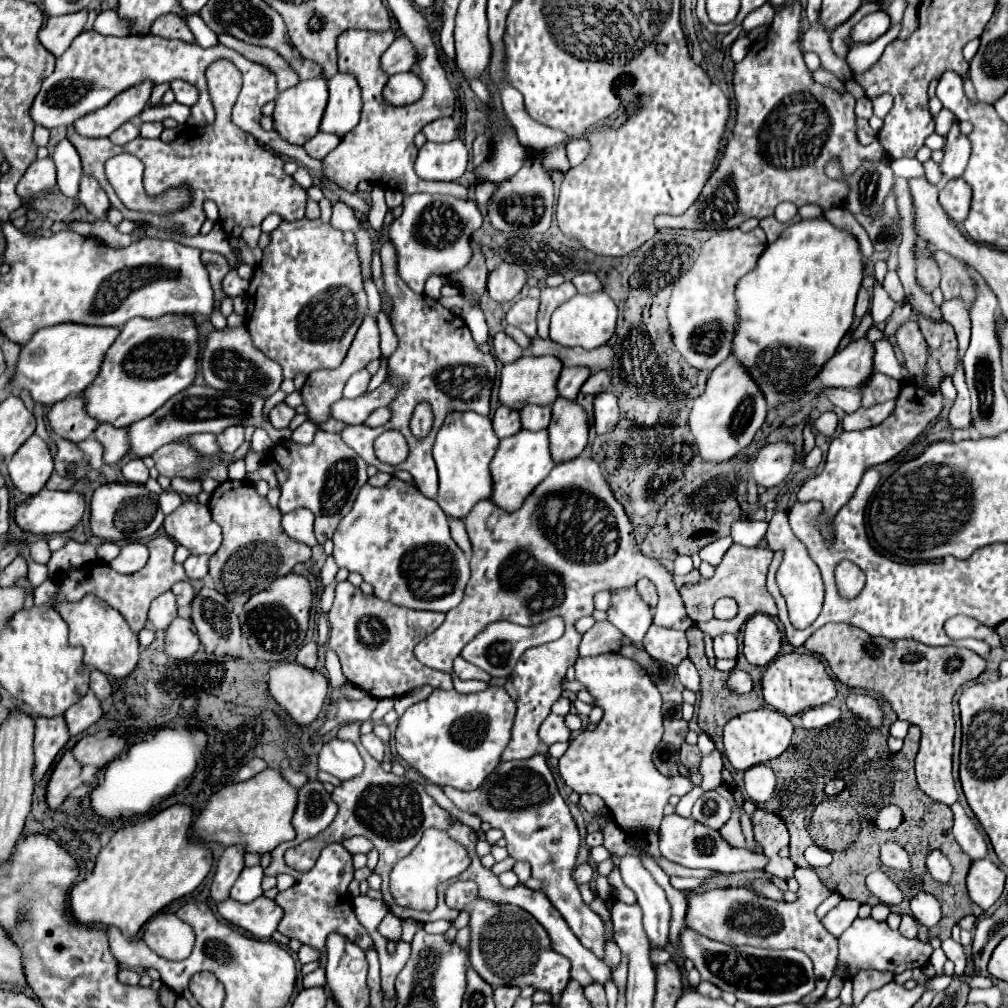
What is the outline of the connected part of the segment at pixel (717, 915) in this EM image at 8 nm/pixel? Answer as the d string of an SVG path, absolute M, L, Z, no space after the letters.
M797 867L794 877L799 882L798 901L794 903L778 903L766 897L752 893L750 889L712 889L702 895L686 893L688 899L688 915L686 927L698 931L700 935L728 945L752 945L766 949L800 949L804 951L812 963L816 973L816 989L806 995L800 1003L816 1003L824 997L830 977L834 975L838 963L838 941L830 935L820 919L816 917L816 907L831 895L828 887L820 881L812 867Z

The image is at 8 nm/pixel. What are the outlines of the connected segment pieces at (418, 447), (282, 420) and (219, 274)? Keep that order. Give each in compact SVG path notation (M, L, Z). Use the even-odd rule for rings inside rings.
M382 241L380 245L380 259L382 259L382 273L384 273L384 293L386 299L392 303L390 311L390 323L398 337L396 351L388 357L388 367L394 385L398 387L398 395L388 405L392 417L386 425L380 427L368 427L368 425L348 425L342 429L340 437L346 445L350 445L368 465L374 465L378 471L394 475L398 471L398 465L386 465L380 463L374 455L374 439L388 429L400 431L408 445L410 445L410 457L400 465L400 469L406 469L414 475L416 487L428 498L435 499L438 493L438 473L434 459L432 459L432 445L434 437L444 421L444 413L458 409L466 411L472 409L476 413L488 413L490 411L490 393L496 377L496 359L490 353L480 353L472 333L468 331L468 325L462 317L454 315L450 309L442 307L436 299L430 299L428 295L416 295L396 273L396 251L388 241ZM428 401L434 413L434 425L432 431L424 439L416 439L410 433L410 419L412 411L416 409L416 403Z
M278 403L274 409L270 409L270 413L268 413L268 417L270 417L270 421L272 421L272 425L276 427L276 429L286 429L288 425L290 425L290 421L292 421L292 417L296 415L296 409L292 409L292 407L288 407L286 403Z
M202 251L200 257L202 257L204 267L208 269L208 275L210 275L210 283L212 283L214 295L216 295L216 299L220 301L220 299L224 297L224 293L222 293L222 289L220 289L220 283L222 283L222 279L224 279L224 275L230 271L230 265L228 265L226 257L220 255L220 253Z

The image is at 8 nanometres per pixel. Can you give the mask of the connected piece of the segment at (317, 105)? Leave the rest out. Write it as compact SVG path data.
M316 77L310 81L300 81L296 87L282 91L276 97L276 107L272 113L276 133L292 145L304 145L308 139L312 139L318 133L326 103L328 103L328 87L322 77Z

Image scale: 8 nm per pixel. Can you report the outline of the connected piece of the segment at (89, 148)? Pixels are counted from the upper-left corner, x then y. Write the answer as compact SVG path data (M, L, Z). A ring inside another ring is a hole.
M216 59L206 69L206 83L208 83L208 93L210 93L210 99L212 99L212 105L216 111L214 123L202 127L200 131L198 131L198 127L184 127L182 133L178 133L178 137L170 143L164 143L160 139L136 137L134 141L130 141L118 149L118 151L136 155L146 165L144 187L146 187L148 197L156 197L172 187L186 185L192 193L190 205L186 205L184 209L180 209L176 213L162 216L151 213L142 214L126 209L120 203L120 199L116 195L112 195L112 187L104 185L104 163L106 163L106 159L116 155L116 147L110 143L108 137L84 139L82 135L76 135L76 129L70 125L66 137L68 137L68 141L72 141L72 145L76 147L78 155L82 159L84 175L94 177L102 185L112 207L118 209L124 215L124 219L134 219L134 221L154 225L160 229L178 227L178 231L184 235L200 233L200 227L204 223L202 203L206 199L212 199L218 205L222 229L230 237L240 237L244 227L260 225L272 213L280 215L286 221L302 219L304 211L306 211L306 203L308 203L306 189L302 189L290 175L286 179L286 173L282 171L284 163L280 157L262 149L254 137L250 137L246 131L240 131L240 127L236 127L232 123L232 107L234 107L236 97L242 87L242 75L236 69L236 65L230 59Z

